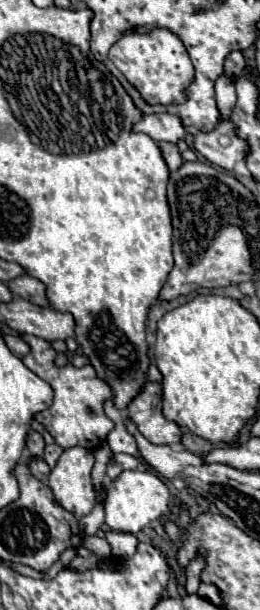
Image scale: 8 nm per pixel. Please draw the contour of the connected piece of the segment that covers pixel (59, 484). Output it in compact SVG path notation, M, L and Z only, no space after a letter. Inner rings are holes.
M69 447L51 469L49 487L57 503L77 519L89 515L95 505L91 469L95 463L93 451L85 447Z

